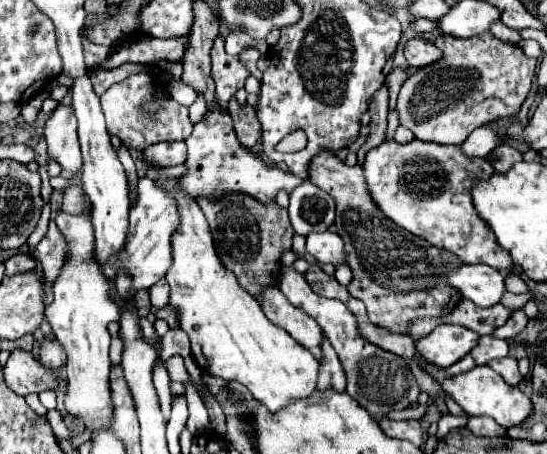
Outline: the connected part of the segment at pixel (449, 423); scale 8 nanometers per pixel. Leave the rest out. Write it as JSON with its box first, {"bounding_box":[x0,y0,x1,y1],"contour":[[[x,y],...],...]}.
{"bounding_box":[438,415,468,437],"contour":[[[444,415],[444,419],[440,419],[440,423],[438,423],[438,437],[444,437],[448,431],[452,431],[452,429],[456,429],[456,427],[466,427],[466,423],[468,423],[468,415],[460,415],[460,417],[454,417],[454,415]]]}

